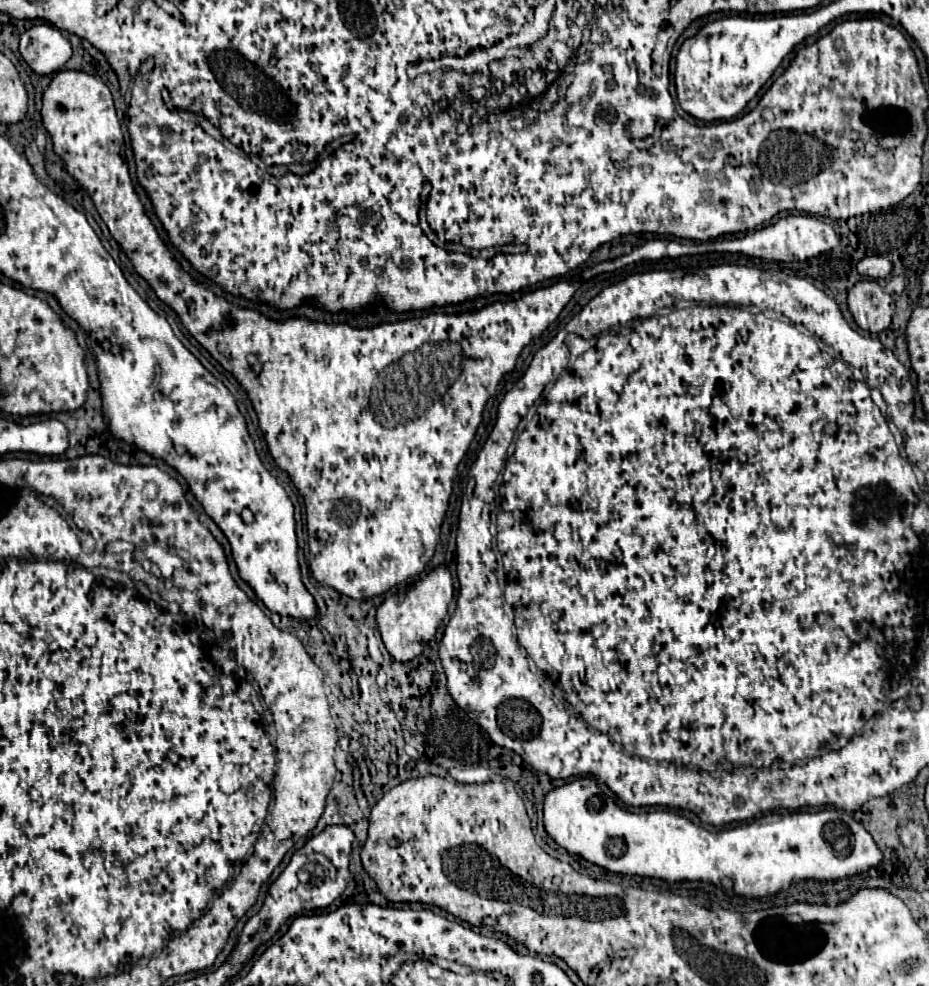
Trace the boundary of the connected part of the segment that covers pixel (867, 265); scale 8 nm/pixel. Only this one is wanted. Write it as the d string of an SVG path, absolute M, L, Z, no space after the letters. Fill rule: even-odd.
M864 257L860 263L858 263L858 273L864 275L864 277L872 277L872 279L884 279L892 273L894 265L890 259L886 257Z

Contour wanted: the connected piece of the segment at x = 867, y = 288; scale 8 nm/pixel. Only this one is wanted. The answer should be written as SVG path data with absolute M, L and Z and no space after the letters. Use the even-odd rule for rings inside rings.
M860 281L848 291L848 307L854 321L870 333L886 331L896 313L892 295L876 281Z

